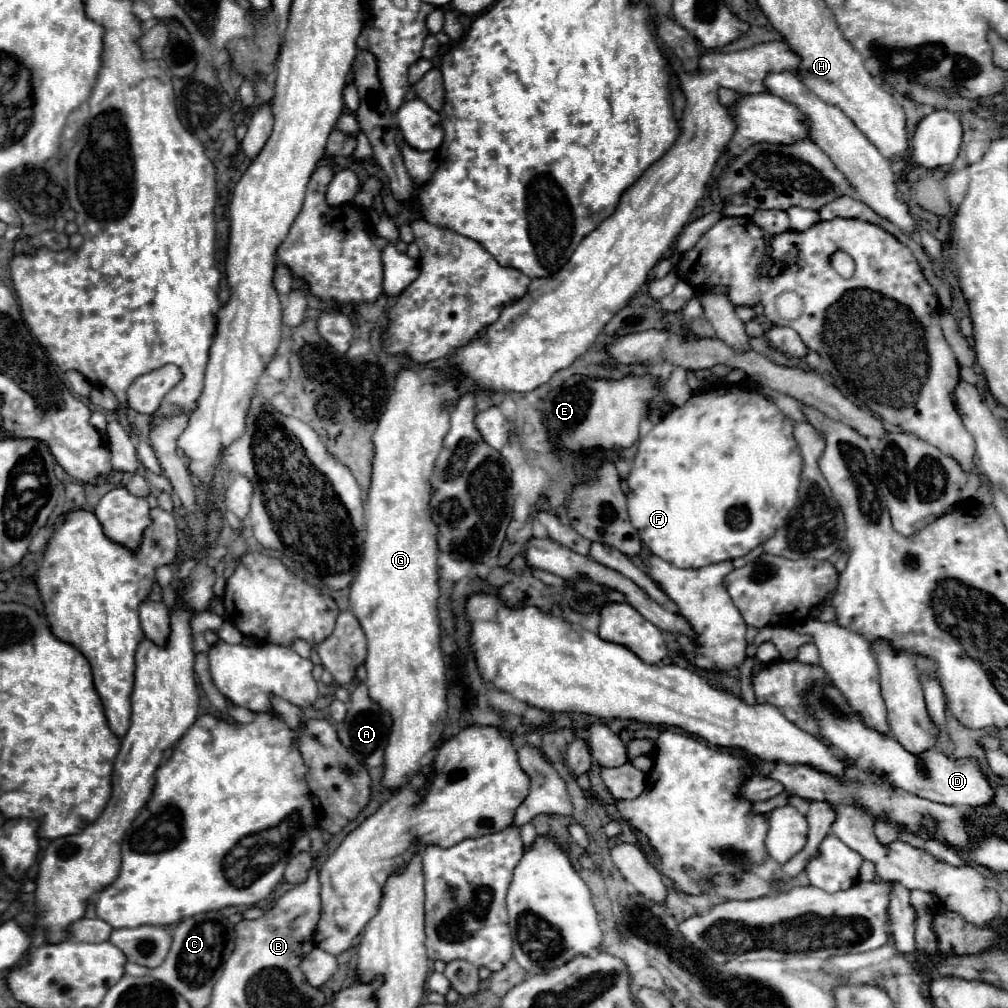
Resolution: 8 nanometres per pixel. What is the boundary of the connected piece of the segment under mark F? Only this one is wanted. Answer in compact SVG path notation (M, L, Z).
M685 369L671 373L665 383L665 395L675 405L675 411L667 413L639 441L627 479L629 519L645 547L675 567L705 567L743 557L769 539L775 529L783 527L787 513L797 505L801 455L791 433L791 421L767 397L739 385L719 385L693 395Z

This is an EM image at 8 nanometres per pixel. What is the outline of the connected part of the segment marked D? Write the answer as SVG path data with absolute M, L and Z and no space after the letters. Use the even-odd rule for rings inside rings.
M817 683L811 691L807 691L807 701L821 723L823 739L829 741L839 751L839 755L853 759L858 768L865 769L873 777L881 777L887 785L945 805L959 803L967 807L983 807L993 801L995 791L975 759L955 759L939 753L937 749L929 749L921 757L911 755L893 737L881 735L875 729L867 729L859 715L849 707L847 699L833 685L827 689ZM917 759L925 761L925 771L921 771Z

